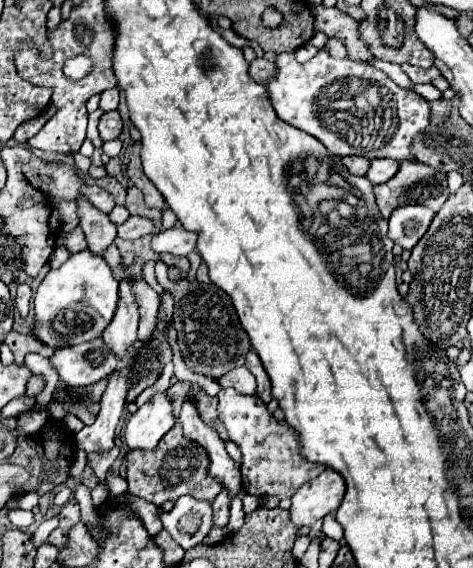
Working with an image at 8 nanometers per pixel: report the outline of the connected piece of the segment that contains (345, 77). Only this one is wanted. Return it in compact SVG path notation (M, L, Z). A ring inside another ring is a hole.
M321 49L311 61L297 63L293 53L281 53L275 59L275 77L267 85L271 105L279 119L285 123L307 131L319 139L333 155L363 155L369 159L391 157L397 161L411 161L411 141L413 137L429 127L429 103L415 91L405 91L393 83L383 71L365 65L353 63L347 59L333 59L327 49Z

